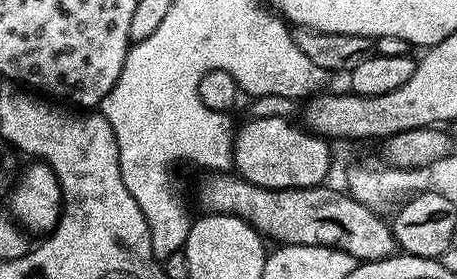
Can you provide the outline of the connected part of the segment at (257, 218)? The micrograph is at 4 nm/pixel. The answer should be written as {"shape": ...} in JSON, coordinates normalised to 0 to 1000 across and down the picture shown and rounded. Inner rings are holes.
{"shape":[[[453,616],[435,652],[435,724],[446,756],[464,767],[514,767],[547,796],[569,839],[586,857],[611,853],[613,871],[659,867],[672,875],[731,882],[753,896],[779,932],[827,932],[853,925],[867,907],[869,871],[853,806],[832,771],[812,756],[799,731],[768,710],[748,677],[722,681],[716,659],[694,667],[558,667],[514,616]]]}

